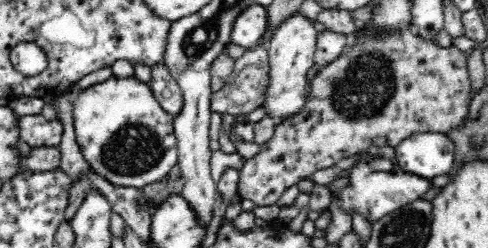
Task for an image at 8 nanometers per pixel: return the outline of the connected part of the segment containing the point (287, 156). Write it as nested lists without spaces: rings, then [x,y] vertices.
[[[375,30],[357,32],[336,60],[322,66],[309,82],[304,108],[300,113],[278,122],[274,134],[258,154],[244,162],[239,171],[237,191],[243,200],[253,200],[257,206],[270,206],[281,201],[290,187],[306,180],[316,170],[334,167],[342,158],[366,153],[369,146],[396,147],[405,138],[426,131],[448,132],[460,126],[468,114],[470,79],[466,55],[453,45],[442,48],[416,37],[408,30]]]

